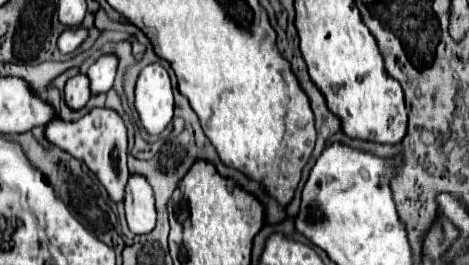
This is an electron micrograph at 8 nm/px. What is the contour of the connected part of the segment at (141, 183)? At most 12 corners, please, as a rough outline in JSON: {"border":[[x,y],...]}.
{"border":[[131,173],[125,189],[129,229],[155,227],[155,197],[143,175]]}

